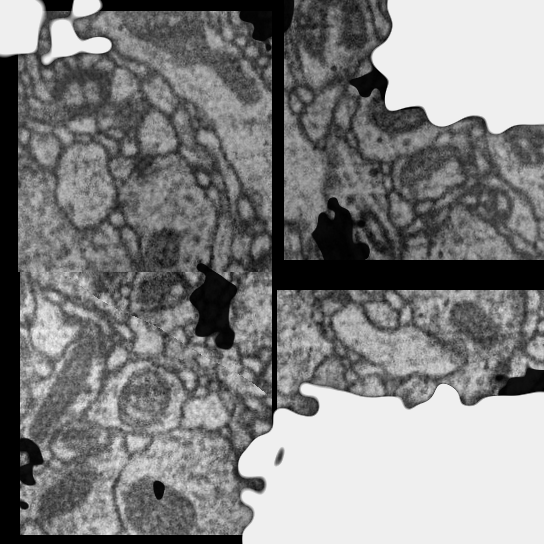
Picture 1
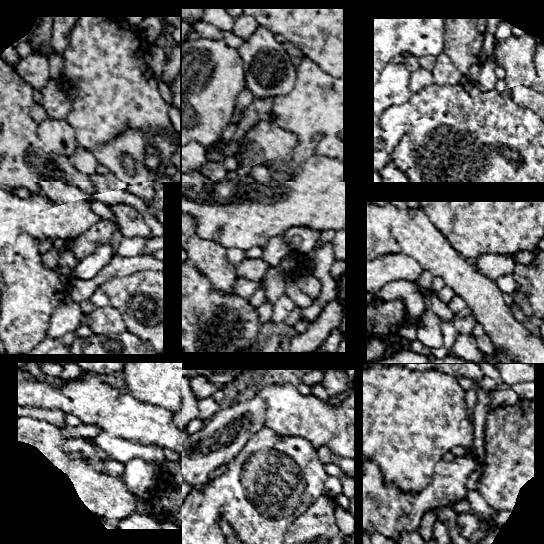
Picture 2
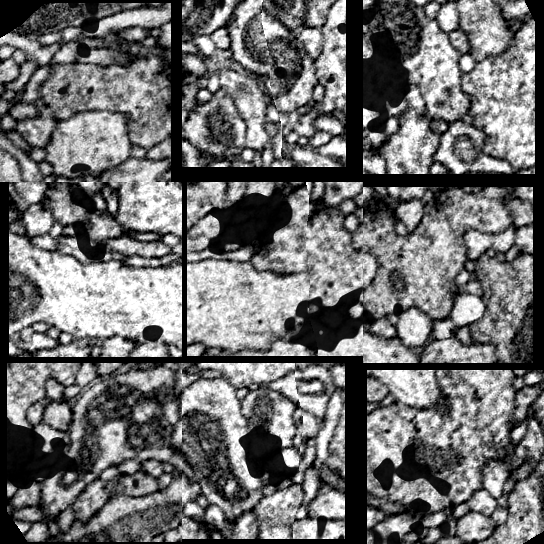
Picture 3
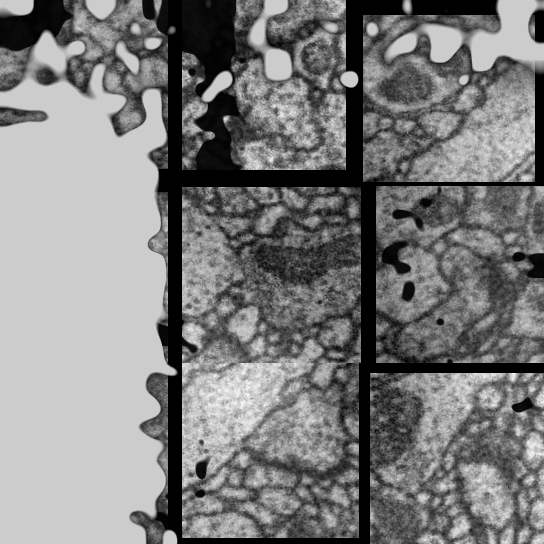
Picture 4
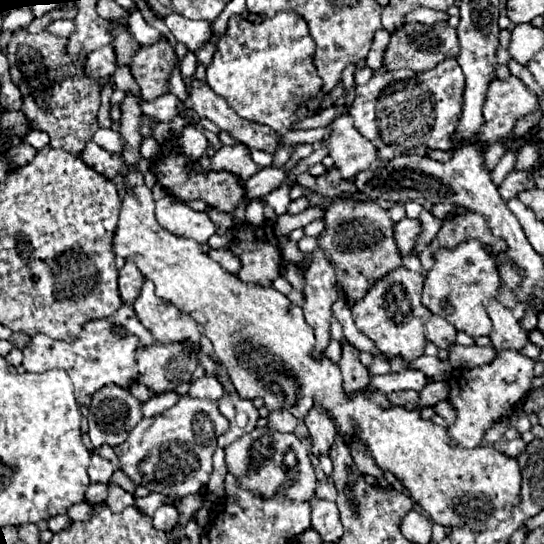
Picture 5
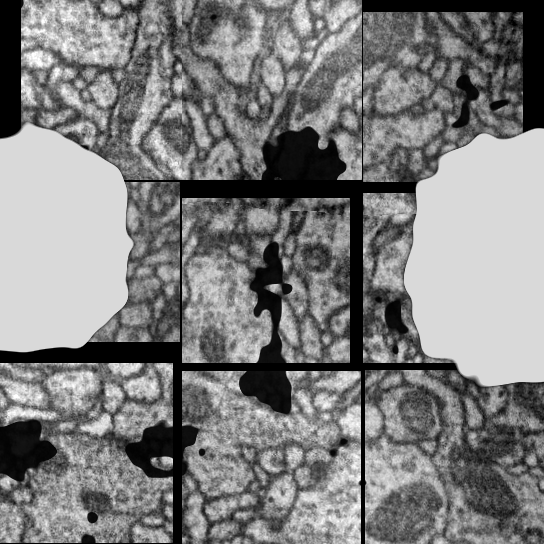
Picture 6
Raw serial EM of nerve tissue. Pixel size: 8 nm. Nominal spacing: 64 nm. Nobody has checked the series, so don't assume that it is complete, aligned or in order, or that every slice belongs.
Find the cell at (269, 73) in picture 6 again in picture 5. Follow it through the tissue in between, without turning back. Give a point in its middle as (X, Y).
(281, 420)

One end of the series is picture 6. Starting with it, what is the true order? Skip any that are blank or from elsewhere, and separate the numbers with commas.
6, 1, 3, 4, 5, 2

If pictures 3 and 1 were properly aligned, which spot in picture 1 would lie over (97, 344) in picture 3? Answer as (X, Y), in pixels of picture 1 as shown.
(259, 68)

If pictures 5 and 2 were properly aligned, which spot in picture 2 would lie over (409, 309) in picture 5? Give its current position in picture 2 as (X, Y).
(137, 318)

